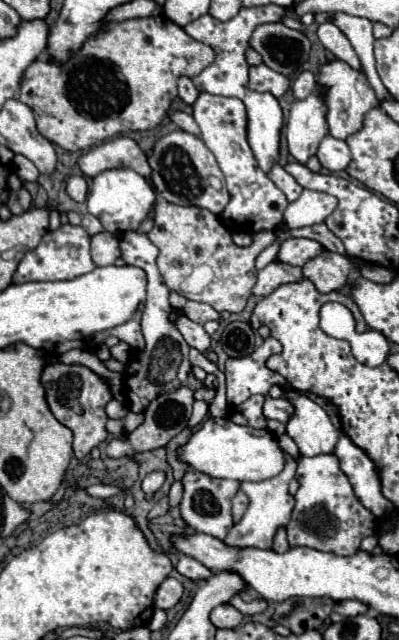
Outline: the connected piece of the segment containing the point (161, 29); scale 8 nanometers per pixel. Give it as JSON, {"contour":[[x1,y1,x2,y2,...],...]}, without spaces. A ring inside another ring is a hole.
{"contour":[[166,16,130,18,124,22,112,22,104,32,90,38,80,52,76,52,66,64,50,60,36,60,28,66,24,82,20,86,18,100,24,102,36,118,38,132,52,144,70,152,80,152,104,138,120,132,150,130,166,118,172,98,176,98,176,82,180,74,196,76,214,62,214,50,202,42,196,42]]}

